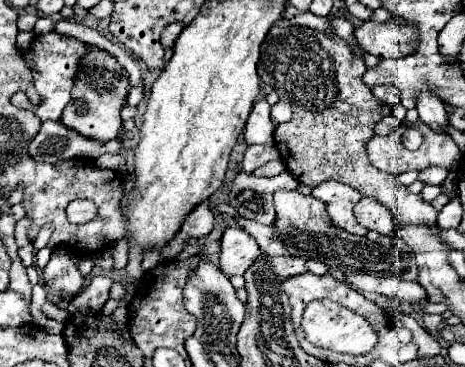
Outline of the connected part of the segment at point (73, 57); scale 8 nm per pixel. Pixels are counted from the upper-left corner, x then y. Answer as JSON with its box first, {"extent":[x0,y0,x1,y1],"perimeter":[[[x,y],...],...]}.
{"extent":[29,32,87,120],"perimeter":[[[49,32],[49,34],[41,34],[31,42],[29,54],[33,60],[33,82],[35,82],[35,90],[41,94],[43,102],[35,108],[35,114],[41,120],[59,120],[63,108],[69,104],[71,100],[71,88],[73,88],[73,80],[79,68],[79,60],[83,58],[83,54],[87,52],[87,44],[69,38],[69,36],[61,36],[57,32]]]}

